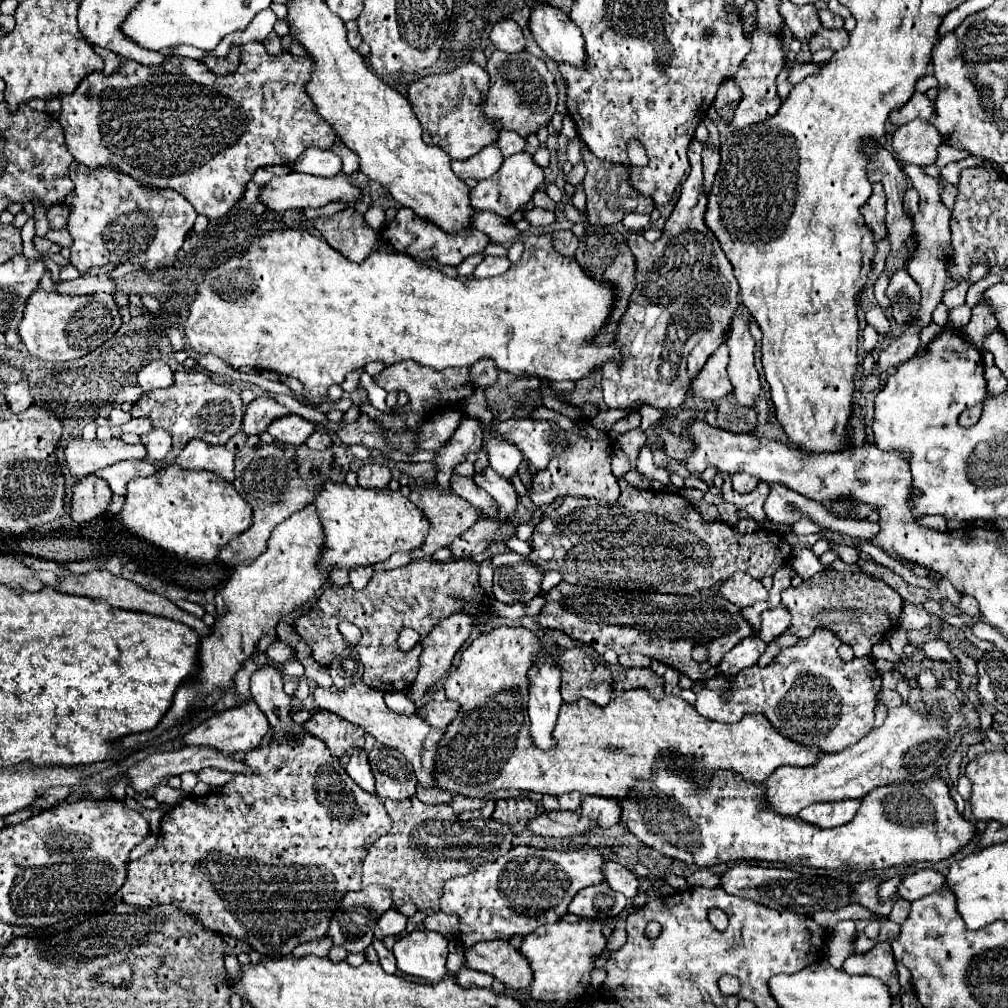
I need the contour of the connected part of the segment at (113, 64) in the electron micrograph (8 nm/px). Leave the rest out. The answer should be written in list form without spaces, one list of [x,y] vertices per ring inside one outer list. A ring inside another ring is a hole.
[[[94,47],[94,51],[104,59],[104,71],[102,71],[104,75],[110,75],[110,73],[114,73],[120,67],[120,57],[112,55],[112,51],[102,49],[102,47]]]

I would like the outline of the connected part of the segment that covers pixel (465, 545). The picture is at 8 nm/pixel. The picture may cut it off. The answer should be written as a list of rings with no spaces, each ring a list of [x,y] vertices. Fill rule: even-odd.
[[[482,517],[464,535],[454,539],[450,549],[452,549],[452,555],[456,559],[460,559],[460,557],[476,557],[482,551],[486,551],[486,547],[492,541],[506,541],[512,535],[516,535],[516,521],[502,523],[502,519],[486,519],[486,517]]]

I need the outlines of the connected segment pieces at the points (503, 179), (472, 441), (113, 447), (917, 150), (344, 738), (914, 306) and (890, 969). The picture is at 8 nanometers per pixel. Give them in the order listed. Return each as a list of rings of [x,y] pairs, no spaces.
[[[522,151],[508,159],[504,159],[502,167],[488,179],[478,181],[478,185],[470,191],[470,207],[474,211],[492,211],[500,217],[510,217],[514,211],[518,211],[520,205],[528,203],[532,193],[544,183],[544,171],[532,163],[532,155]]]
[[[464,419],[460,427],[454,431],[452,439],[436,451],[434,465],[436,465],[436,481],[440,487],[450,489],[450,477],[454,469],[466,461],[468,453],[478,453],[482,447],[482,423],[478,419]]]
[[[76,439],[66,447],[64,455],[70,473],[82,479],[98,469],[110,467],[124,459],[146,459],[148,453],[142,443],[126,445],[122,439],[108,439],[108,441]]]
[[[914,119],[912,123],[898,127],[892,135],[894,153],[902,165],[932,165],[938,157],[938,147],[946,141],[946,135],[940,135],[932,123],[924,123],[922,119]]]
[[[316,711],[304,723],[304,727],[322,739],[334,757],[342,757],[346,751],[364,747],[364,729],[356,727],[330,711]]]
[[[896,271],[890,277],[886,295],[892,303],[892,317],[900,325],[908,325],[916,321],[916,313],[920,307],[920,287],[916,287],[916,281],[908,275],[908,271]]]
[[[878,943],[864,955],[850,955],[842,971],[852,973],[852,975],[870,975],[870,977],[880,977],[890,989],[892,999],[898,997],[898,971],[896,971],[896,961],[892,955],[892,949],[888,943]]]

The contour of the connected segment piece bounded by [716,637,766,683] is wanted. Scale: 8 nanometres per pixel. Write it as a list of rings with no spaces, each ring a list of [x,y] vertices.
[[[746,637],[742,639],[734,649],[730,649],[724,659],[720,661],[720,665],[716,667],[718,675],[722,675],[726,679],[726,683],[732,681],[732,677],[744,669],[744,667],[750,667],[758,661],[758,657],[764,653],[766,645],[760,637]]]

